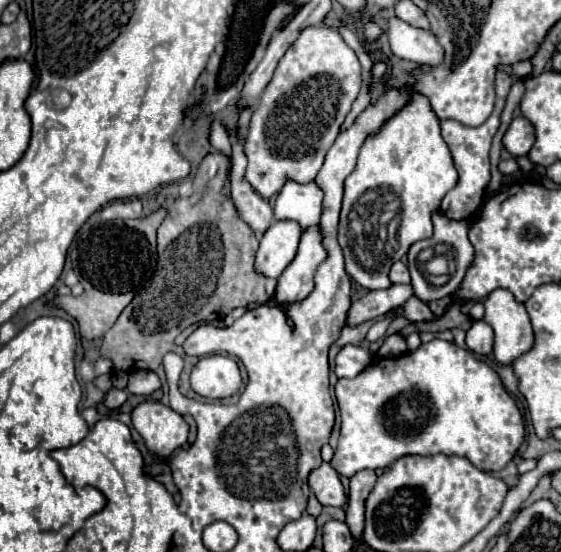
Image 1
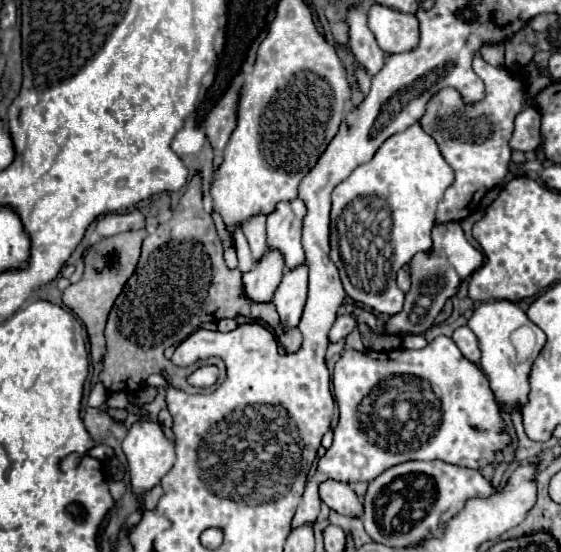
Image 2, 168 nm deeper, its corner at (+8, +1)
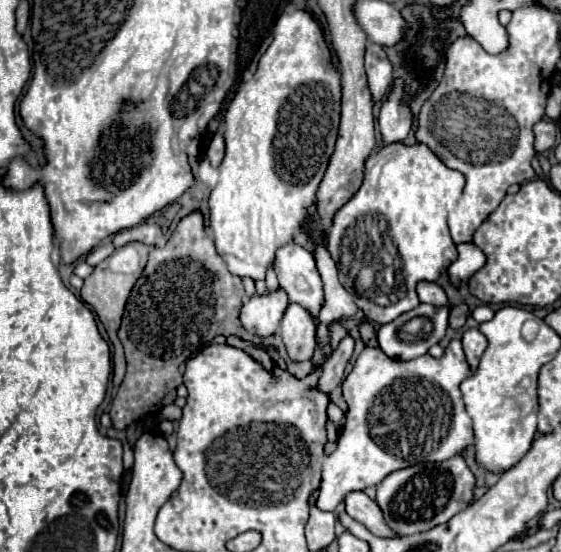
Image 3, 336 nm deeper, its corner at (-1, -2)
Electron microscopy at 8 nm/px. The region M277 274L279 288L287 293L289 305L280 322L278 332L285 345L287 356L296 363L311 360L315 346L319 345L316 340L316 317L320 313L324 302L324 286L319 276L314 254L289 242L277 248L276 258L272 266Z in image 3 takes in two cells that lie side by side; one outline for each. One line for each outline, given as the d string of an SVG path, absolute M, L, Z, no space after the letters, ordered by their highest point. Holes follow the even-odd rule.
M289 242L277 248L272 268L277 274L279 288L287 293L289 304L305 307L316 319L324 302L324 286L314 254Z
M290 303L287 306L278 332L291 361L299 363L311 360L315 346L319 345L316 340L316 326L316 320L305 307L297 303Z

